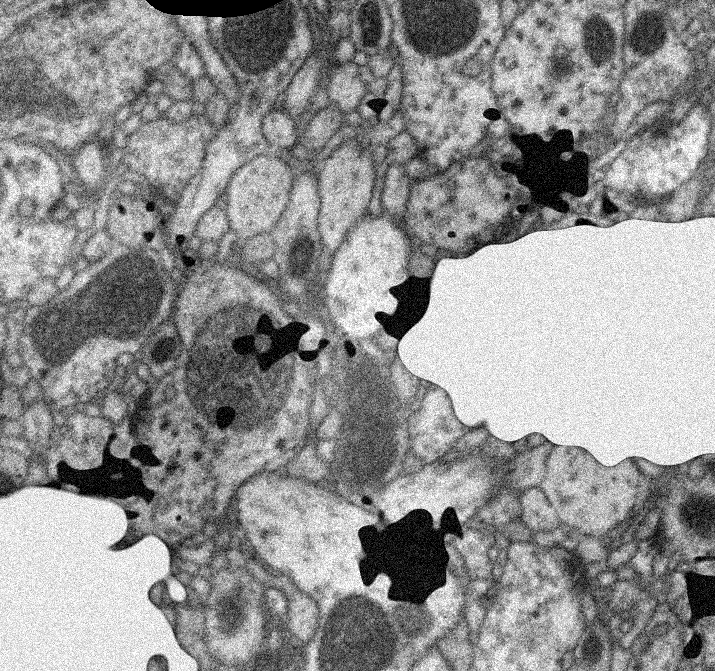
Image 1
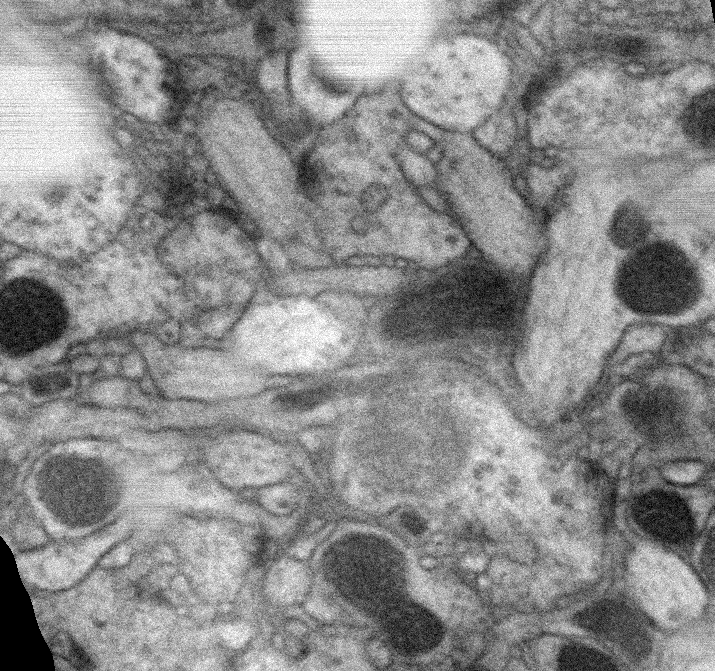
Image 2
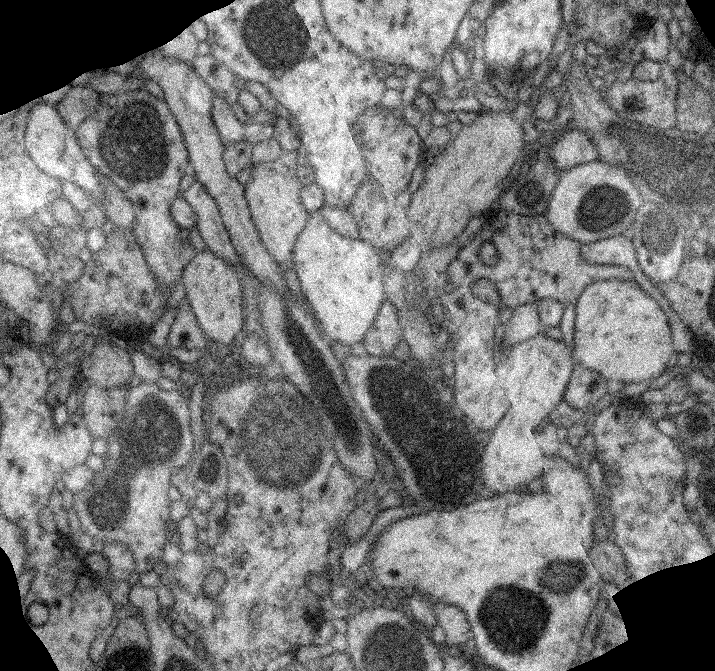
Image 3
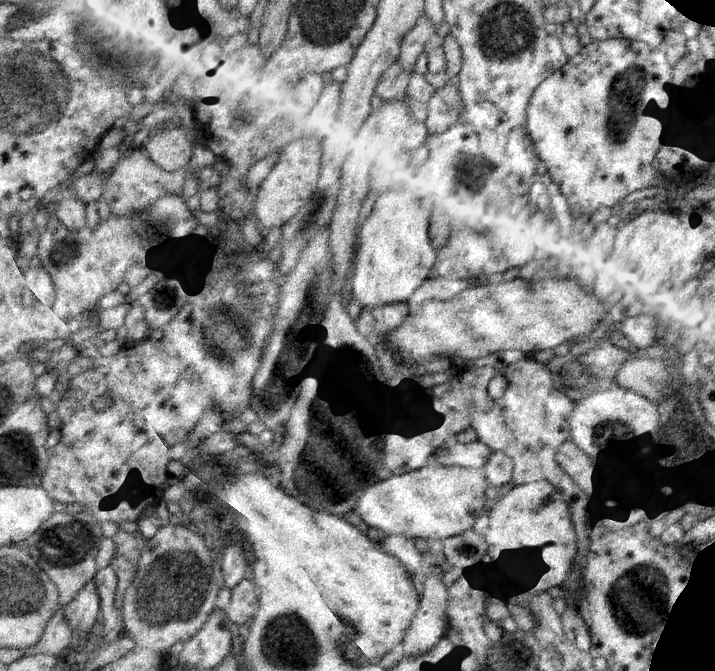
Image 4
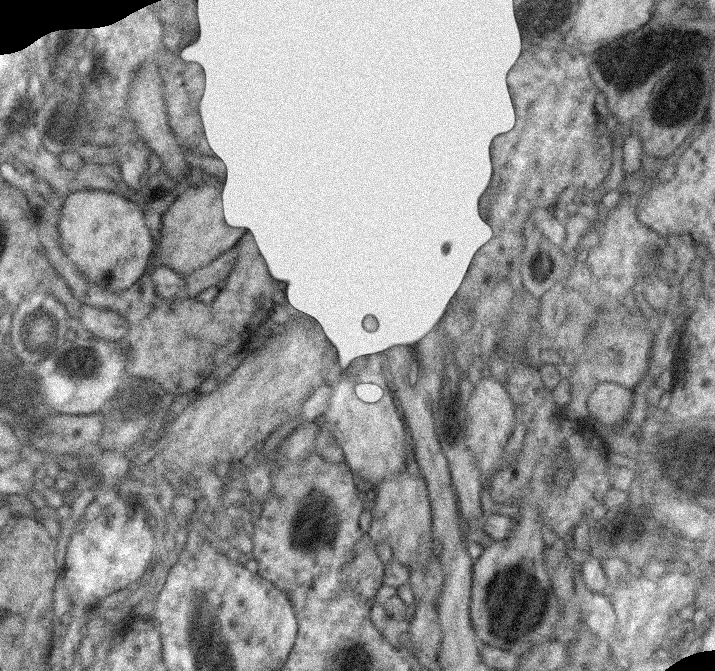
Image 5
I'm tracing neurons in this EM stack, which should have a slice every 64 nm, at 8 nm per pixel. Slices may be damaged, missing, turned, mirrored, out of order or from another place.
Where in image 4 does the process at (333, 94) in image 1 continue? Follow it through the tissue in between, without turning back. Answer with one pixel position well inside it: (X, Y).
(423, 34)

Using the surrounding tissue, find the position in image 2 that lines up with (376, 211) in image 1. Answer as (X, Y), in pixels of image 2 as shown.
(232, 341)

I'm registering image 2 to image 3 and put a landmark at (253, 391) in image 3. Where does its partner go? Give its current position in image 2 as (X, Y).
(357, 454)

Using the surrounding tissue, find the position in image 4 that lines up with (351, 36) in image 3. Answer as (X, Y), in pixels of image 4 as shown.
(541, 124)

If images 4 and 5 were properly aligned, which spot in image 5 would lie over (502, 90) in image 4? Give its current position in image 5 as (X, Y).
(325, 614)

